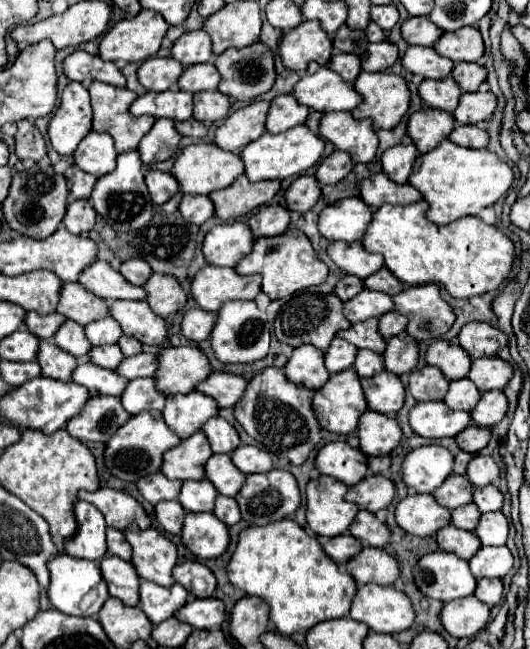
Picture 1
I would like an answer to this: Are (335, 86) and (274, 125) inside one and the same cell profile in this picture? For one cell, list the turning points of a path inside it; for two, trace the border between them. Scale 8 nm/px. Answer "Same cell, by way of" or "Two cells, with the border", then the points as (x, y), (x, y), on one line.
Two cells, with the border (292, 94), (292, 96), (295, 96), (296, 100), (301, 105), (306, 105), (310, 110)

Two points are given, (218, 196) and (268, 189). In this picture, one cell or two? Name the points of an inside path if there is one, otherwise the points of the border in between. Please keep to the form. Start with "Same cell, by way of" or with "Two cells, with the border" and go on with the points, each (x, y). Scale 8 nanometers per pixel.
Same cell, by way of (241, 199)

